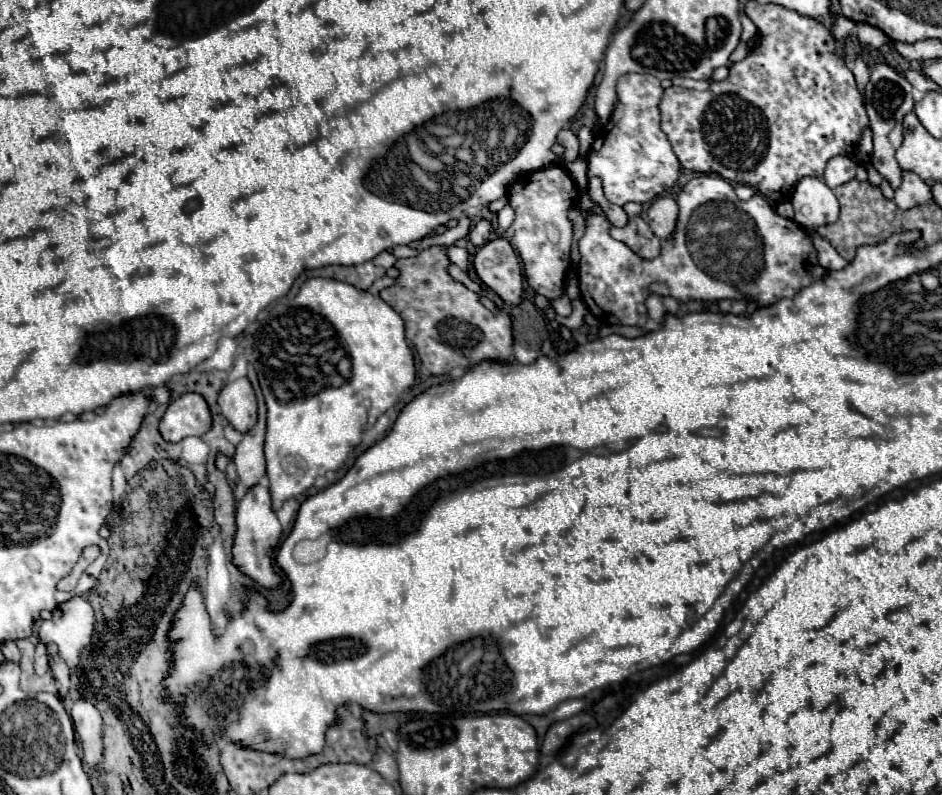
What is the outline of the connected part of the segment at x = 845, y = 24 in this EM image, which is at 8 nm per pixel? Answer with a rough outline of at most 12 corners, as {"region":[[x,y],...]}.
{"region":[[843,15],[833,17],[835,41],[839,45],[853,33],[855,23]]}

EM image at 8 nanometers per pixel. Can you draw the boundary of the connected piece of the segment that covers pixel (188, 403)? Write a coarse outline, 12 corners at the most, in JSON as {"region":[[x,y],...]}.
{"region":[[205,399],[171,401],[159,431],[165,441],[201,437],[211,429]]}

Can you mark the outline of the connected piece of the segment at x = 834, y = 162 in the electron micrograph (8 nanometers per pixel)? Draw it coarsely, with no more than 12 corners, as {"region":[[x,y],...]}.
{"region":[[837,155],[825,167],[825,183],[835,189],[855,177],[857,163]]}

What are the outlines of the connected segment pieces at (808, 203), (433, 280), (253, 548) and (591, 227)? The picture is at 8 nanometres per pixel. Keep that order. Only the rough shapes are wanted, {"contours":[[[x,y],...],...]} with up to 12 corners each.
{"contours":[[[817,177],[797,181],[795,221],[805,231],[835,223],[837,197]],[[447,247],[395,263],[381,299],[423,367],[513,355],[509,315],[447,273]],[[261,483],[237,505],[235,565],[277,587],[271,553],[281,523]],[[691,179],[655,259],[587,215],[579,289],[643,327],[651,293],[753,299],[811,285],[811,237],[761,195]]]}

